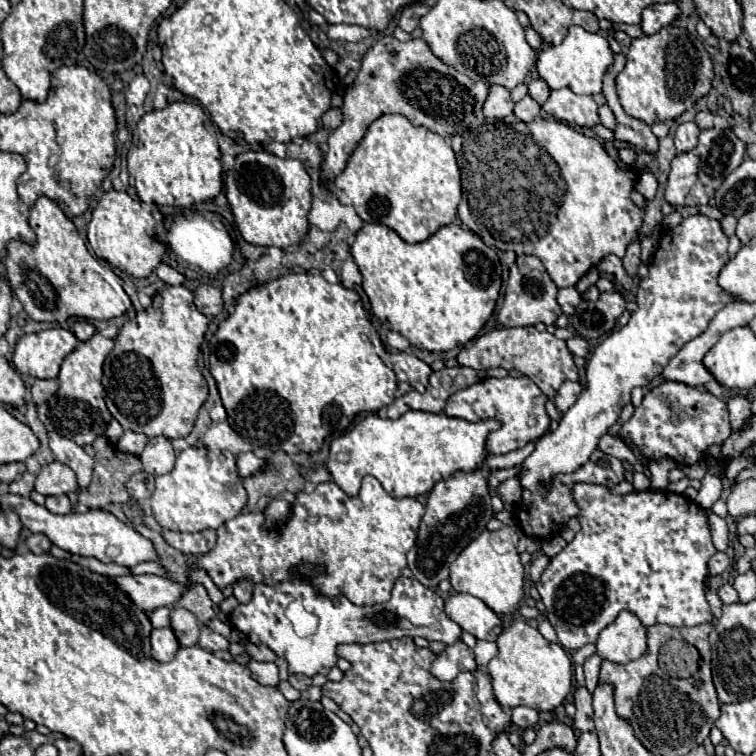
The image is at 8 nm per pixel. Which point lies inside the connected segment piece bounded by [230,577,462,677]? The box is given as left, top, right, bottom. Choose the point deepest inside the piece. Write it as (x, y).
(299, 625)

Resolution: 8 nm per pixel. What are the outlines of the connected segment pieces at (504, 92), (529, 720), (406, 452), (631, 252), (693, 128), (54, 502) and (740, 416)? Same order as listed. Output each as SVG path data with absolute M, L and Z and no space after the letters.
M492 85L482 113L484 113L484 117L504 119L504 117L512 115L512 107L514 107L514 101L510 99L510 91L500 85Z
M514 707L512 709L512 723L522 729L534 727L538 723L538 711L534 711L532 707Z
M408 411L396 421L370 413L350 433L332 441L326 467L334 483L350 497L356 497L360 481L366 475L374 475L392 497L420 497L430 493L438 481L458 471L480 469L488 455L486 437L498 427L500 421L496 419L470 423L460 417L448 417L446 413Z
M634 241L634 243L628 245L628 251L626 251L622 263L624 263L626 273L628 273L630 277L634 277L636 271L638 271L638 267L640 267L640 243L638 243L638 241Z
M682 123L682 125L678 125L676 137L674 137L678 153L692 151L698 145L698 133L700 133L700 129L698 129L696 123Z
M66 495L64 497L48 497L46 503L44 503L44 507L48 511L52 511L52 513L58 513L58 515L66 515L66 513L72 511L72 505L70 505L70 501L68 501Z
M732 397L728 401L728 409L730 409L730 421L738 421L738 431L740 431L746 419L750 417L750 401L744 397Z

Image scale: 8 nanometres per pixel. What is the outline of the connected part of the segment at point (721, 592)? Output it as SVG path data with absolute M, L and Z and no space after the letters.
M722 583L718 587L718 597L720 597L722 603L736 603L736 599L738 599L736 591L734 591L734 587L730 583Z

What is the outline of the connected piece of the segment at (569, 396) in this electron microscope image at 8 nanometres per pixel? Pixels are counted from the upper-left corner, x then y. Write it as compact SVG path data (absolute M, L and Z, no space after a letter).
M564 381L554 403L558 407L560 413L566 413L574 403L576 403L576 397L584 391L584 385L580 385L578 381Z

